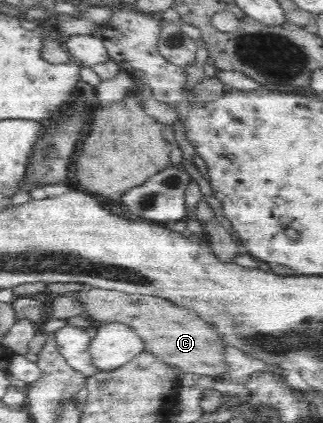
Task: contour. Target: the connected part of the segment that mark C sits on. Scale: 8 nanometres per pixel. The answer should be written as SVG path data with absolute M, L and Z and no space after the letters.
M87 287L86 290L74 293L76 299L85 306L81 315L97 325L120 322L130 326L144 341L144 352L156 355L158 360L176 367L183 372L219 377L226 374L229 368L224 361L224 339L208 322L204 322L194 310L180 308L168 299L152 295L128 294L118 290L106 290Z

